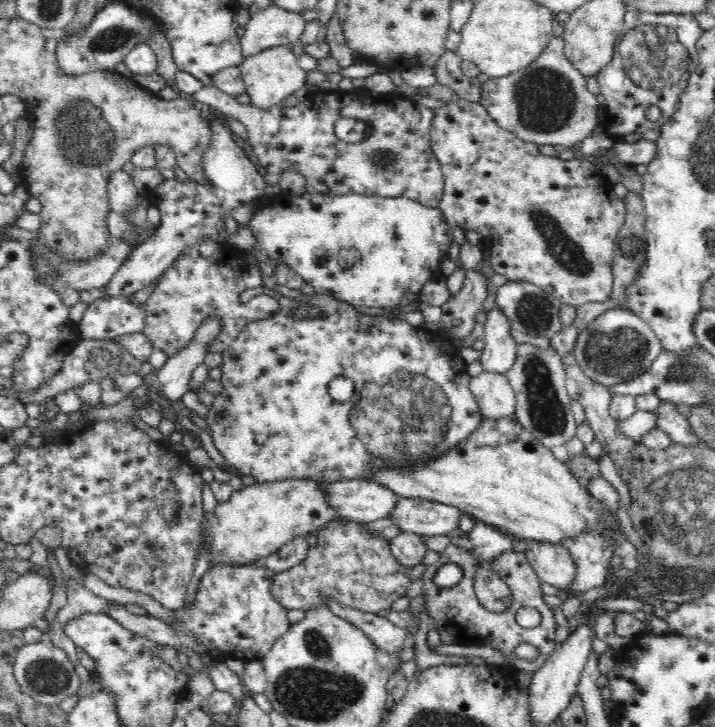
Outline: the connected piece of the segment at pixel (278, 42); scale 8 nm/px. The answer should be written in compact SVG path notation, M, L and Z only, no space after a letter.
M274 4L268 9L260 9L255 15L249 18L245 26L245 33L239 38L242 62L244 59L257 55L272 46L289 46L291 43L300 41L300 36L304 32L306 23L307 21L302 17L302 13L282 10Z

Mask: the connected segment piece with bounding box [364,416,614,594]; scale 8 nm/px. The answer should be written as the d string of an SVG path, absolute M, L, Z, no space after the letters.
M484 416L478 428L466 440L430 458L426 464L419 462L404 468L391 468L383 462L377 462L371 466L370 474L366 474L364 479L388 488L398 498L426 499L449 504L463 510L464 513L472 514L482 523L497 526L503 532L511 533L516 539L530 538L532 543L525 554L540 578L540 583L552 585L569 594L574 591L572 586L578 576L578 569L571 552L561 545L560 541L564 538L574 538L582 530L597 530L610 540L614 536L614 533L600 521L600 514L607 512L602 503L592 497L586 489L582 489L566 463L556 459L549 448L515 420L504 421Z

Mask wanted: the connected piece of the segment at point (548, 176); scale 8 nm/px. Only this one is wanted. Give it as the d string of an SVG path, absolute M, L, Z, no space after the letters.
M464 99L458 102L449 102L443 110L436 110L432 128L430 128L430 139L432 139L432 151L441 164L441 171L444 175L443 197L439 203L439 210L442 212L450 229L462 228L463 230L478 230L480 226L490 226L492 234L492 246L490 246L489 260L495 274L503 274L508 281L524 281L538 285L541 289L548 291L554 298L560 299L563 305L579 309L586 303L601 303L610 298L613 291L613 256L616 241L626 222L625 202L621 202L614 193L613 184L606 181L600 173L600 166L586 158L582 160L571 159L562 161L558 157L542 156L538 151L538 145L528 144L517 138L512 132L503 130L498 126L486 111L486 108L478 102L467 102Z

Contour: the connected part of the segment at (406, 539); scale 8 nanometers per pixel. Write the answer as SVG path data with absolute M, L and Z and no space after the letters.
M400 531L392 540L392 555L400 562L400 565L415 567L422 564L428 549L425 536L412 532Z

